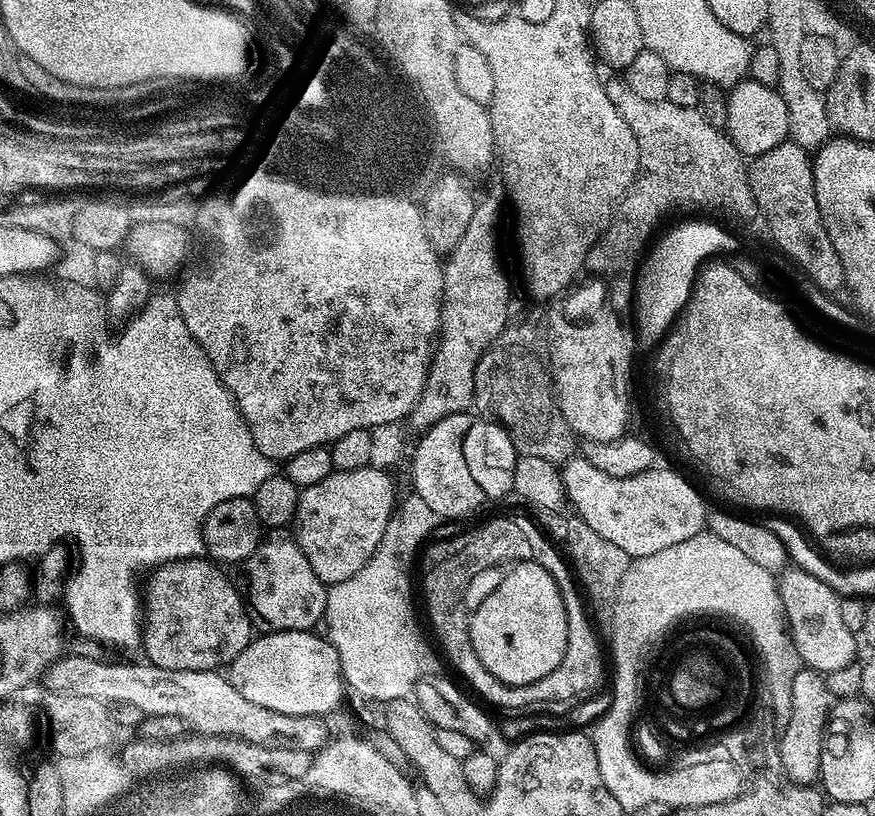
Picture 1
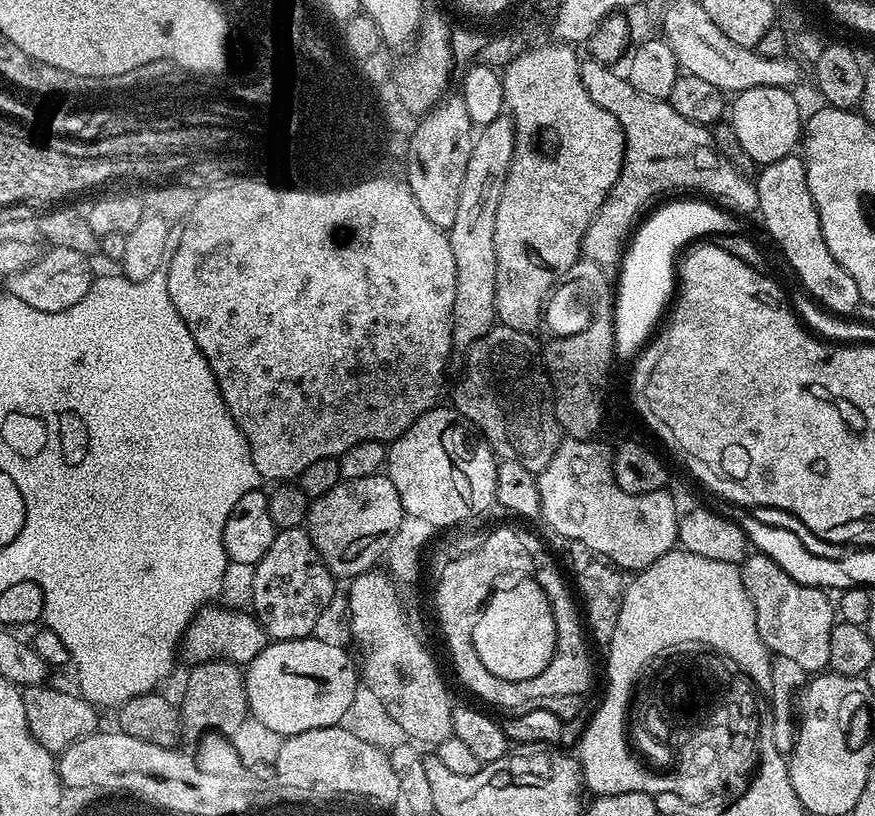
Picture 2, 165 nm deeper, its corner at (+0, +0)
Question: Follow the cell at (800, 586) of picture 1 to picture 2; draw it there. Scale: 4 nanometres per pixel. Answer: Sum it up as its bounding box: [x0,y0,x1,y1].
[741,552,836,674]

